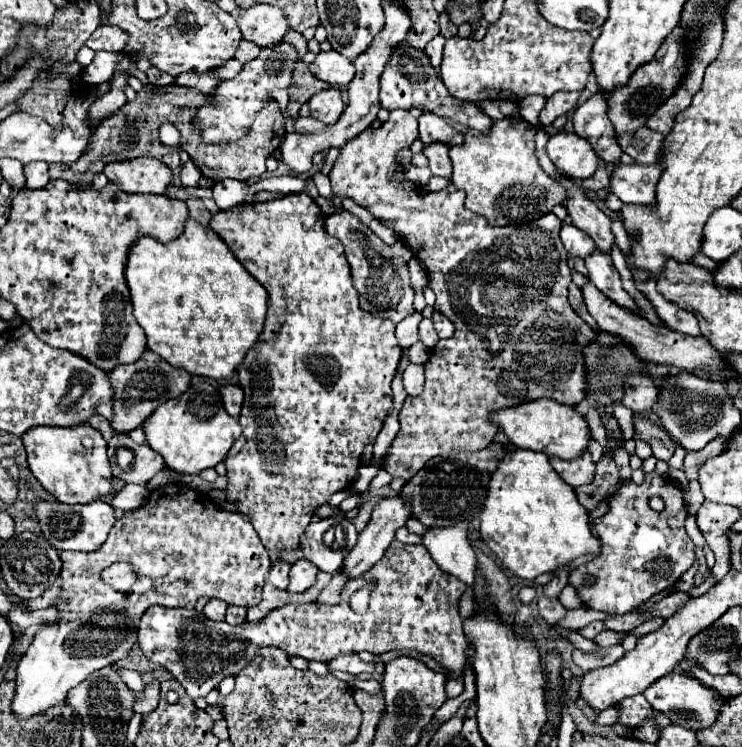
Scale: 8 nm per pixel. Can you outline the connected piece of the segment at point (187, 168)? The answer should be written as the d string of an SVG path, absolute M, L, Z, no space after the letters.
M186 162L184 164L184 168L182 168L182 174L180 174L180 180L182 180L182 186L184 188L194 188L194 186L198 186L198 180L202 178L202 174L200 174L200 170L196 168L196 164L194 162Z

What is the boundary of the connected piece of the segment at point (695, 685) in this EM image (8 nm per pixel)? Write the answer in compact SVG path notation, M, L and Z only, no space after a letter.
M668 674L660 680L656 680L646 692L644 692L646 700L650 702L650 706L658 712L662 712L664 716L670 718L672 724L676 726L682 726L686 730L704 730L704 728L710 728L716 718L720 716L722 712L722 706L724 706L724 698L716 698L714 690L704 686L700 680L688 676L688 674Z

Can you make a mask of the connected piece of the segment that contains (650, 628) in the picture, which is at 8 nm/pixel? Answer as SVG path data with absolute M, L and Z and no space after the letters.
M654 617L653 619L647 620L645 623L636 628L636 630L632 630L631 634L639 638L640 636L644 636L649 632L653 632L658 629L660 626L664 625L665 619L661 617Z

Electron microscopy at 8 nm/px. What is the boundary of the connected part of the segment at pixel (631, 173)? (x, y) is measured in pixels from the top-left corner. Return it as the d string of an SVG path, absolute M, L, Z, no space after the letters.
M620 164L610 174L610 190L624 204L652 206L656 202L656 184L662 176L662 166L654 164Z

